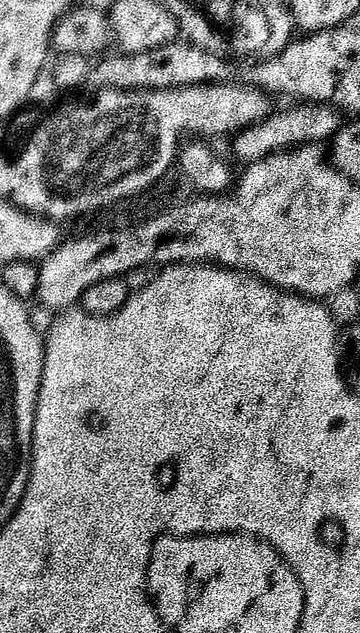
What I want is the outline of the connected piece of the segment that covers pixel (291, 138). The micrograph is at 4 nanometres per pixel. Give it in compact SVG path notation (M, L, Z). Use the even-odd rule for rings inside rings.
M298 103L282 112L274 111L262 122L252 128L245 128L232 137L233 152L242 160L242 165L258 164L276 152L287 152L295 148L325 146L338 136L343 127L343 116L332 104Z

